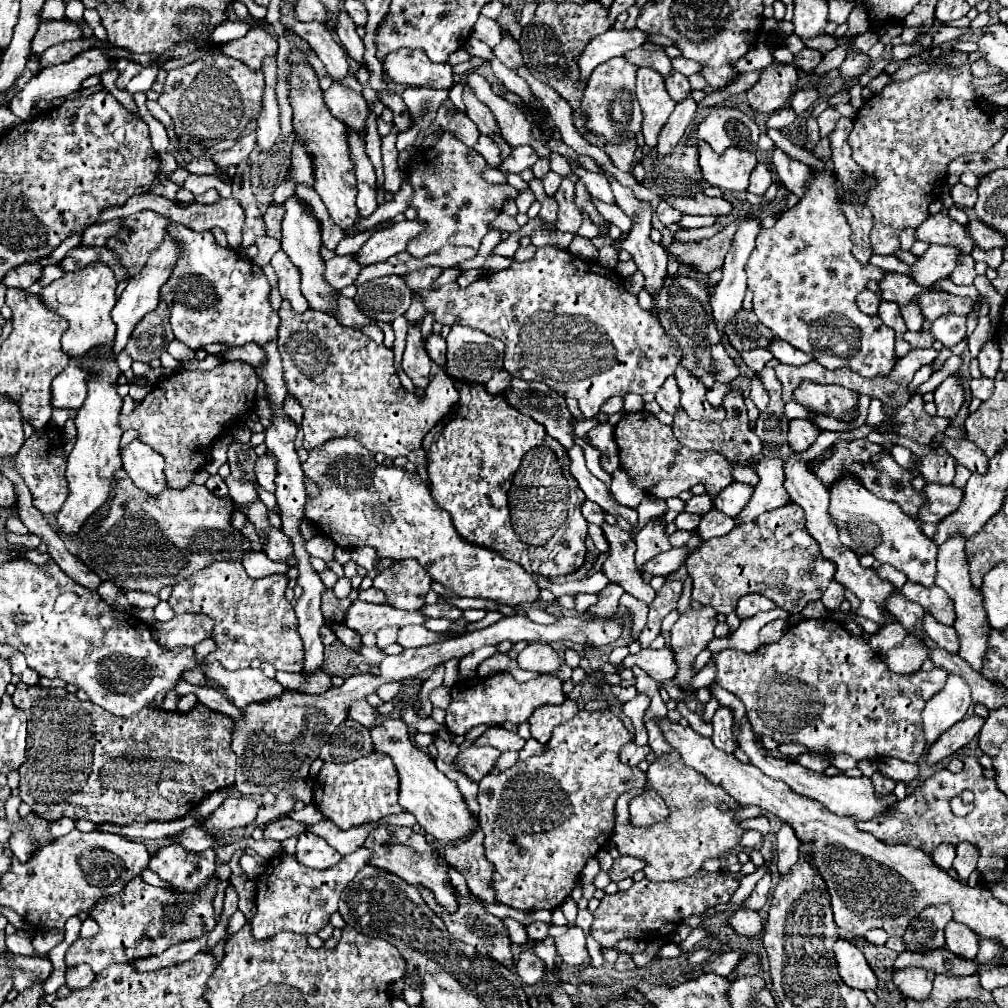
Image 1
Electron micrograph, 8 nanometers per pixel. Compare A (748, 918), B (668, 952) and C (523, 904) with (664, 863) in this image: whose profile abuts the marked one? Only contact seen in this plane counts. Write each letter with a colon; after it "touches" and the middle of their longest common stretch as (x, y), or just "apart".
A: apart
B: apart
C: touches (614, 816)

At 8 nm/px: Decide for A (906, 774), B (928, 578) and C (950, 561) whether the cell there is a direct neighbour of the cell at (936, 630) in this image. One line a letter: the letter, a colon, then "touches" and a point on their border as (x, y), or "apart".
A: apart
B: apart
C: touches (957, 637)

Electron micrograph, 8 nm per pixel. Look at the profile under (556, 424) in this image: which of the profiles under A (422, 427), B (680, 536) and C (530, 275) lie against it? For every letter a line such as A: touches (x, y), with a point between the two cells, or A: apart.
A: apart
B: apart
C: touches (541, 382)

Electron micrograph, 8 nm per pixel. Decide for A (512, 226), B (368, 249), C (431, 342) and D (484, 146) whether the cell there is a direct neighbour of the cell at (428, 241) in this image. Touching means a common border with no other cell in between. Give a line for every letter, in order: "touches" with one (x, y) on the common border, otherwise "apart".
A: touches (493, 220)
B: touches (418, 233)
C: apart
D: touches (481, 155)

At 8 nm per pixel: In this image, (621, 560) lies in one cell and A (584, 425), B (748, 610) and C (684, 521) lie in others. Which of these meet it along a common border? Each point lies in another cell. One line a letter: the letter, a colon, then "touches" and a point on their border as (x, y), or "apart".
A: apart
B: apart
C: apart

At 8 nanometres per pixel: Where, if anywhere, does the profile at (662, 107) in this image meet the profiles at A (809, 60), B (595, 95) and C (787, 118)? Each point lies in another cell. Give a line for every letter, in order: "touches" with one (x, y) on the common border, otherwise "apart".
A: apart
B: touches (637, 100)
C: apart

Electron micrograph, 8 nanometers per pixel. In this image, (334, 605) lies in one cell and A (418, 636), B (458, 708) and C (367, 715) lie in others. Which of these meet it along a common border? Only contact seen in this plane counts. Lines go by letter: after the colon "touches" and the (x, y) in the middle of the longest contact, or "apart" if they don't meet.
A: apart
B: apart
C: apart

